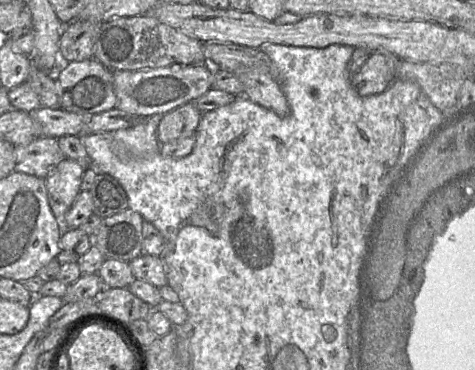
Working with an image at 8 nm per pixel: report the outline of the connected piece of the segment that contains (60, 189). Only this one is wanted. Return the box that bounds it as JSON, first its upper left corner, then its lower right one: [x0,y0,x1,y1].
[45,158,86,229]

